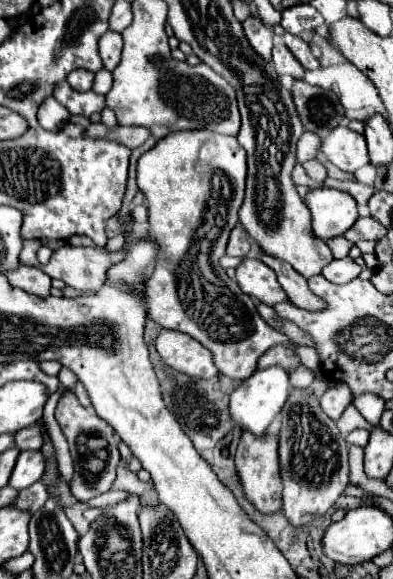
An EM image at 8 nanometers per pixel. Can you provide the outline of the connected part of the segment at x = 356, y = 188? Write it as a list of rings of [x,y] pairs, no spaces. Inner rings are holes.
[[[327,177],[327,179],[325,179],[325,185],[335,187],[335,189],[341,189],[341,191],[347,191],[347,193],[357,201],[359,207],[367,207],[369,197],[375,193],[373,187],[363,185],[363,183],[359,183],[359,181],[335,181],[335,179]]]

